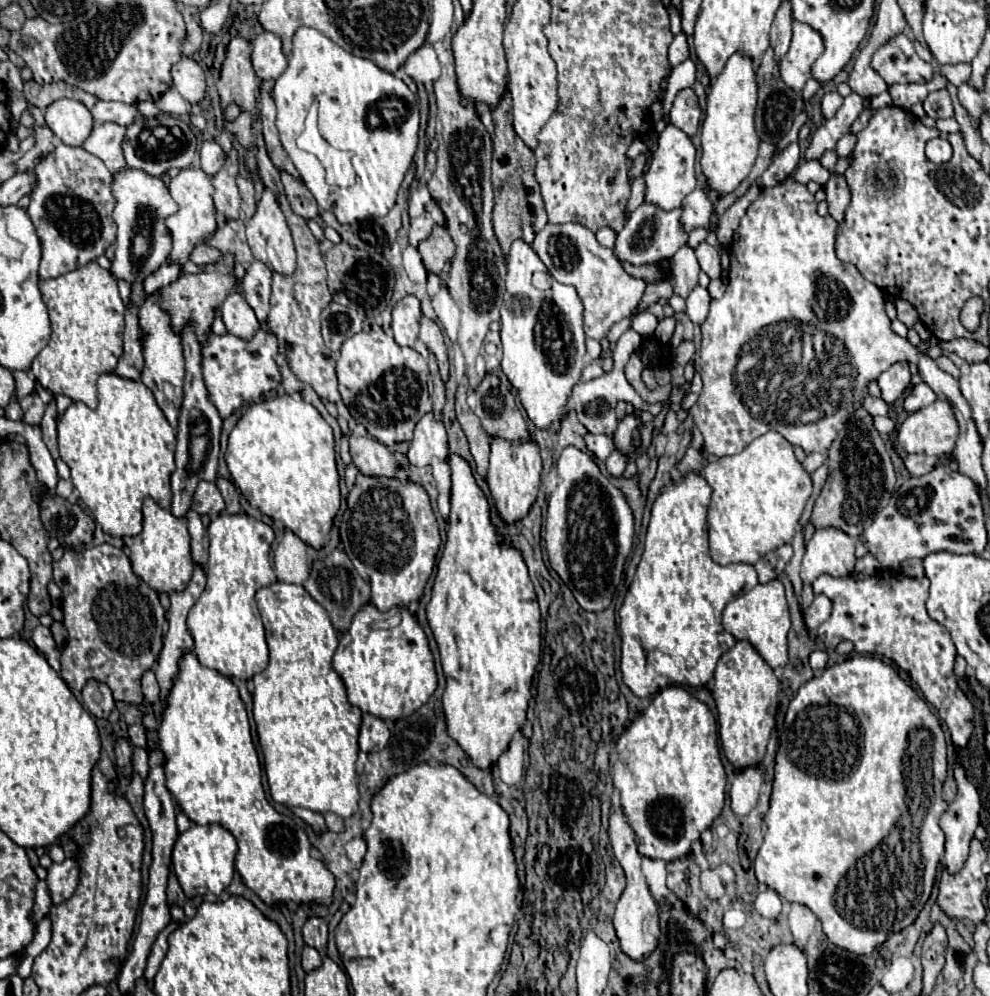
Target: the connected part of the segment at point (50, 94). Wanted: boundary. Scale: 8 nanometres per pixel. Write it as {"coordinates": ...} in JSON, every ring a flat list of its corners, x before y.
{"coordinates":[[28,81,24,83,24,99,38,107,38,109,46,109,50,103,58,101,58,99,78,99,80,103,84,103,86,107,92,107,98,99,94,95,88,95,84,93,82,89,78,87,72,87,72,85,66,85,66,83,50,83,50,85,38,85,36,81]]}

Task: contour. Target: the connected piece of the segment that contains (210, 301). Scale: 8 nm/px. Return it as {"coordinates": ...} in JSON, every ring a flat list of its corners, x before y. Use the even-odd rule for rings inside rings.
{"coordinates":[[224,255,224,259,220,263,212,263,212,265,204,265,204,273,202,275,182,275,178,277,174,283,166,285,160,289,162,301,160,305,170,313,172,317,172,327,176,329,176,333,182,331,184,323,188,319,192,319,196,323,196,333,198,333,198,341,204,343,206,341,206,331,210,329,212,321,214,321,214,307,220,307,224,297,230,291,240,291,238,281,234,277,228,277,228,271,234,265,234,257,232,255]]}

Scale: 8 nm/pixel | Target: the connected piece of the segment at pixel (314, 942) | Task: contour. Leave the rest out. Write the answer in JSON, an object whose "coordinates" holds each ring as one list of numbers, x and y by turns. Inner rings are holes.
{"coordinates":[[310,917,302,928,302,935,306,945,320,951,328,942,328,923,323,918]]}

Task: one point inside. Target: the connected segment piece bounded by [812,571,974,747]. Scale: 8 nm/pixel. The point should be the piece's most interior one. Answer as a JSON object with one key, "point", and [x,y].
{"point":[885,614]}

